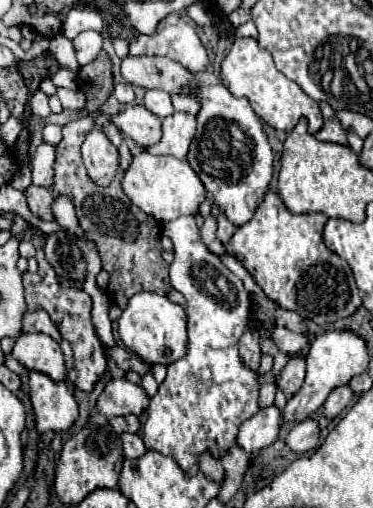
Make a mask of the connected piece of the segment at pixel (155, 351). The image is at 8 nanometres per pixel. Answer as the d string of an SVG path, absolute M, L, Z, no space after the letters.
M140 291L132 295L118 319L118 335L122 343L142 357L146 363L170 365L186 355L186 313L180 305L172 303L166 295Z

